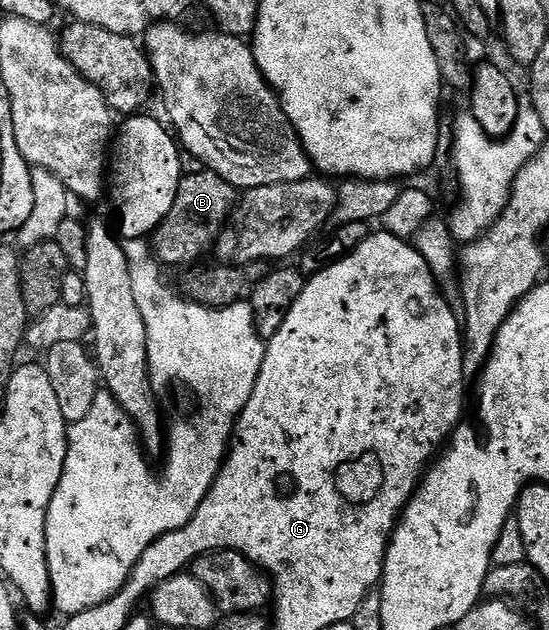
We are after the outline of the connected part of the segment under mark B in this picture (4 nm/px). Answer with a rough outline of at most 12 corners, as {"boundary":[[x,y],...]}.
{"boundary":[[208,171],[182,176],[151,234],[162,266],[216,246],[238,190]]}

